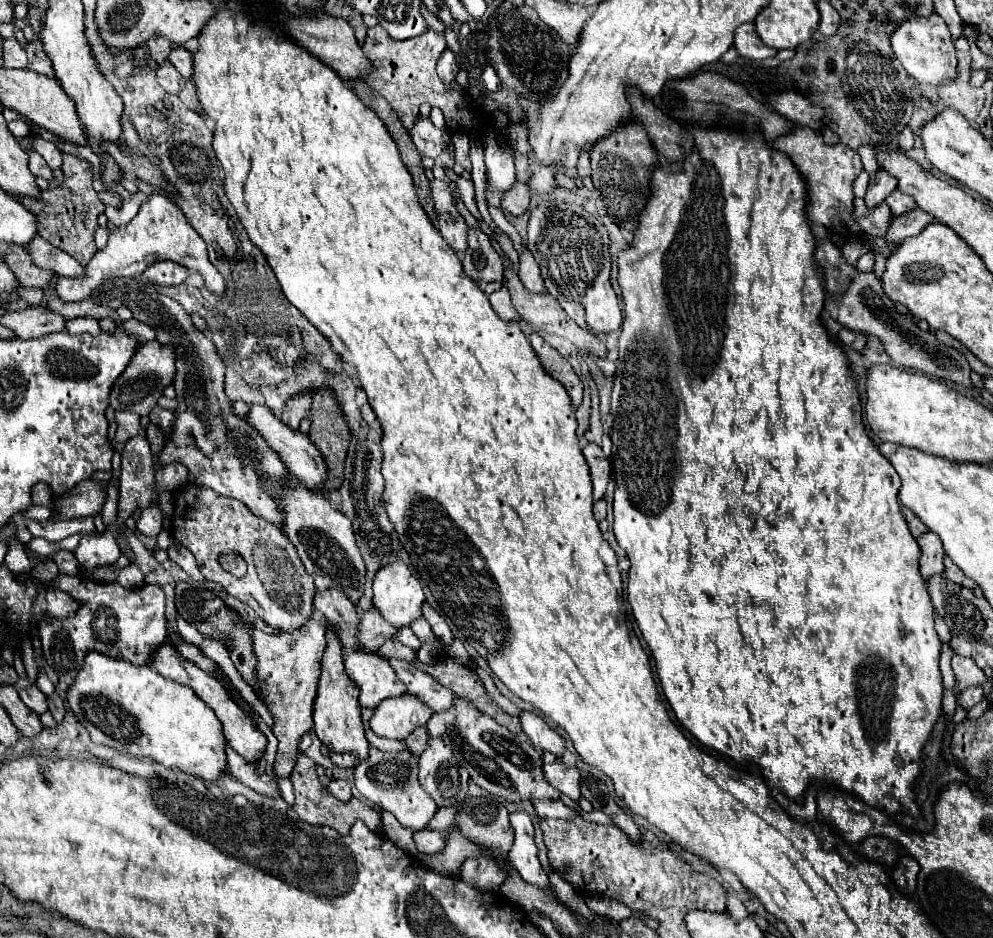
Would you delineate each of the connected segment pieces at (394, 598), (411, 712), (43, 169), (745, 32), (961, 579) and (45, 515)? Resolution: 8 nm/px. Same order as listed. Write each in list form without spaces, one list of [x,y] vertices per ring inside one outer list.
[[[403,562],[381,568],[373,578],[373,608],[393,626],[411,626],[425,602],[419,580]]]
[[[403,694],[397,698],[383,700],[375,708],[375,714],[369,720],[369,726],[381,738],[403,740],[415,728],[427,726],[431,716],[433,716],[433,710],[429,710],[429,706],[425,706],[419,698],[413,698],[411,694]]]
[[[25,148],[27,156],[29,156],[29,170],[39,176],[39,178],[45,178],[45,180],[53,180],[53,172],[51,168],[45,164],[45,160],[33,150],[33,148]]]
[[[753,22],[737,26],[737,30],[733,34],[733,46],[741,56],[751,58],[751,60],[765,60],[765,58],[771,58],[777,54],[773,48],[763,46],[759,36],[755,34]]]
[[[945,558],[945,576],[947,576],[949,580],[953,580],[953,582],[965,586],[965,588],[971,588],[971,590],[977,588],[977,584],[975,584],[971,578],[967,578],[967,576],[959,570],[959,566],[955,566],[949,558]]]
[[[31,506],[31,508],[25,512],[25,518],[37,520],[37,522],[49,520],[49,518],[51,518],[51,510],[49,510],[47,506]]]

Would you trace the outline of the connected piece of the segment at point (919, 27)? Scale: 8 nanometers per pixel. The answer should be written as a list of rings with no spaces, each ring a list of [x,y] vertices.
[[[931,14],[929,18],[905,18],[905,22],[901,22],[901,26],[891,34],[891,48],[909,76],[919,84],[943,84],[957,74],[955,46],[951,42],[949,28],[937,14]]]

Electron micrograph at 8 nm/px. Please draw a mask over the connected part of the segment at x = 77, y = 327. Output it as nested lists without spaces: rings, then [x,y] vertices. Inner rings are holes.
[[[83,316],[83,318],[67,320],[65,330],[69,334],[91,334],[91,336],[99,336],[99,332],[101,332],[99,322],[93,316]]]

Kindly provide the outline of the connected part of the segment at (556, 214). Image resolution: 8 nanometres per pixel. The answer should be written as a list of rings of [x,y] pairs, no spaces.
[[[545,202],[531,212],[527,230],[527,248],[541,266],[547,292],[577,322],[577,326],[597,336],[619,330],[623,314],[617,294],[609,282],[611,252],[605,226],[583,206],[569,202]]]

